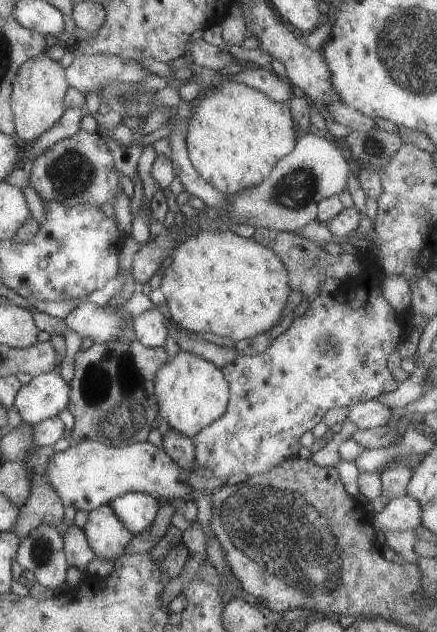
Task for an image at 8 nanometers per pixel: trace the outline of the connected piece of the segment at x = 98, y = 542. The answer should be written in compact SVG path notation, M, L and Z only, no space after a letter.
M102 504L88 513L83 532L96 558L116 559L132 539L132 535L116 517L108 504Z

